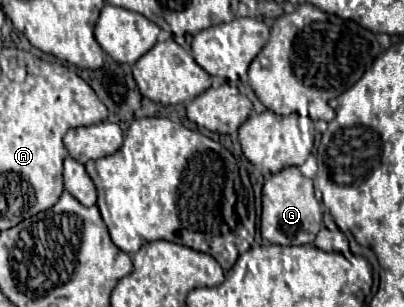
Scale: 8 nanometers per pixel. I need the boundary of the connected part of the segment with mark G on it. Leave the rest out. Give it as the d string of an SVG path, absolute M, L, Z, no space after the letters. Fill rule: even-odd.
M296 166L284 168L274 174L262 188L262 220L260 234L272 244L292 246L292 244L310 244L314 242L318 230L322 228L322 208L314 196L313 181Z

